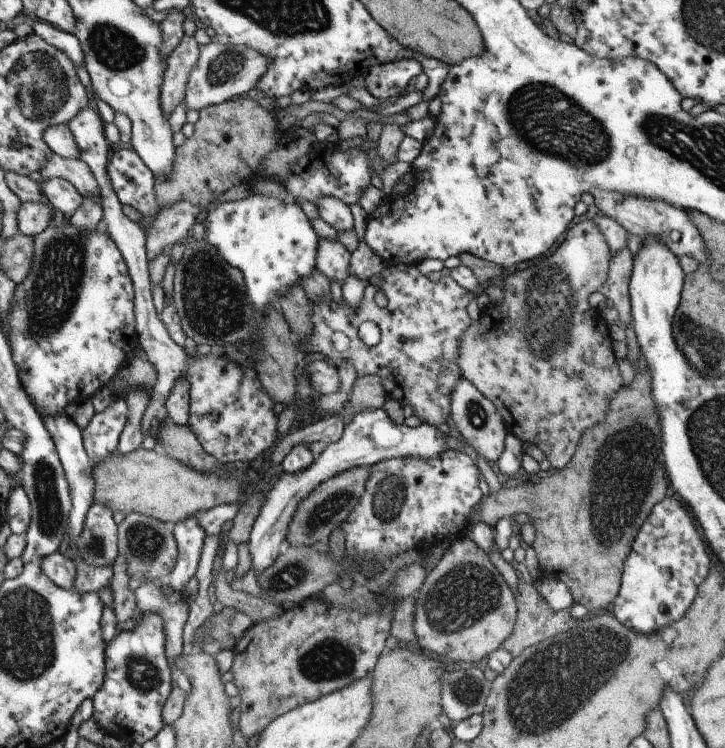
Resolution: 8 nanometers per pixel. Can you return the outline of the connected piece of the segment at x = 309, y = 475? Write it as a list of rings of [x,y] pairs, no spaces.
[[[368,408],[355,415],[350,424],[344,427],[344,433],[338,442],[328,444],[326,449],[305,469],[295,473],[283,471],[272,484],[259,514],[249,533],[249,550],[252,557],[251,568],[256,570],[256,578],[261,572],[276,562],[282,546],[286,545],[289,524],[292,522],[299,504],[319,484],[331,476],[356,467],[371,467],[380,461],[416,457],[433,459],[447,450],[447,434],[441,432],[436,425],[422,423],[417,427],[408,427],[394,423],[384,409]]]

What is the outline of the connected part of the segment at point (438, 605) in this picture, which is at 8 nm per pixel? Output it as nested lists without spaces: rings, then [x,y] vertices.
[[[468,536],[445,546],[443,558],[416,592],[414,630],[421,648],[446,656],[453,666],[477,664],[512,634],[517,604],[510,586],[485,550]]]

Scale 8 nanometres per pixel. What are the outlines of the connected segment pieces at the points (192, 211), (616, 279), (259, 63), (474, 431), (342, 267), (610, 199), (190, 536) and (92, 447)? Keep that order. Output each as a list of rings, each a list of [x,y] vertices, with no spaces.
[[[180,201],[158,212],[153,223],[145,230],[149,260],[161,254],[164,246],[173,246],[176,241],[186,238],[200,212],[202,208],[188,201]]]
[[[628,247],[621,248],[611,257],[606,281],[606,296],[615,304],[619,312],[621,326],[631,324],[631,302],[629,297],[629,280],[633,267],[633,255]]]
[[[211,43],[199,45],[199,57],[190,73],[185,90],[187,110],[202,110],[225,100],[255,91],[257,82],[269,67],[269,58],[246,45]]]
[[[463,377],[453,389],[451,396],[451,418],[460,432],[460,439],[464,441],[469,448],[473,448],[474,454],[484,457],[487,461],[498,460],[505,449],[505,438],[508,434],[503,418],[497,411],[497,408],[486,398],[468,379]]]
[[[319,237],[315,266],[331,281],[338,280],[342,285],[348,278],[348,265],[351,252],[336,238]]]
[[[592,189],[590,193],[594,197],[593,204],[599,210],[599,213],[618,222],[628,233],[641,237],[648,235],[662,237],[668,248],[678,258],[684,255],[693,256],[702,264],[702,268],[706,268],[707,254],[703,240],[696,225],[692,224],[692,221],[684,210],[673,207],[663,200],[625,195],[604,189]]]
[[[192,515],[175,523],[173,535],[179,557],[164,581],[173,591],[181,591],[188,580],[195,576],[207,534],[199,525],[197,516]]]
[[[124,397],[114,398],[112,406],[95,414],[86,428],[81,429],[83,443],[92,462],[103,461],[116,452],[128,414]]]

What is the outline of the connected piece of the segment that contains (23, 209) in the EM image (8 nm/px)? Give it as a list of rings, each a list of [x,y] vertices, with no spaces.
[[[43,202],[21,203],[17,212],[19,232],[29,237],[43,233],[56,219],[57,214],[52,207]]]

